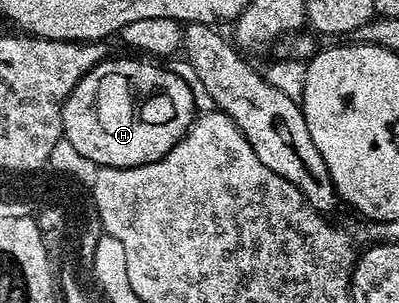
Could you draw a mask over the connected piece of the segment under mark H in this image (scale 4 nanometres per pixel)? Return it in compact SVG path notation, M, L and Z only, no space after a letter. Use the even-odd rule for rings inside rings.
M122 57L119 61L101 61L92 71L88 71L88 75L84 75L84 79L80 79L80 83L76 83L62 108L64 137L71 141L80 155L98 167L123 169L166 157L194 123L194 93L189 83L180 74L161 69L158 66L161 64L146 59L138 60L142 61L133 61L130 57Z

